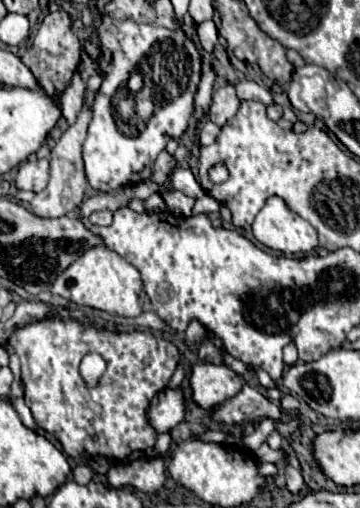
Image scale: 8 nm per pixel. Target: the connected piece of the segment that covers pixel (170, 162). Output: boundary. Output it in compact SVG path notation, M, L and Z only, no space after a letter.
M166 150L160 152L160 156L156 158L156 164L154 164L154 172L152 172L152 180L156 184L162 184L168 176L168 172L172 172L176 168L176 160L174 156L170 156Z

